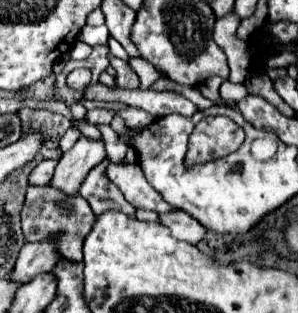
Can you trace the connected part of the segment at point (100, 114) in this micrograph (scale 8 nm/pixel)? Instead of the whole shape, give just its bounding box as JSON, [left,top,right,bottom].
[86,107,116,125]

